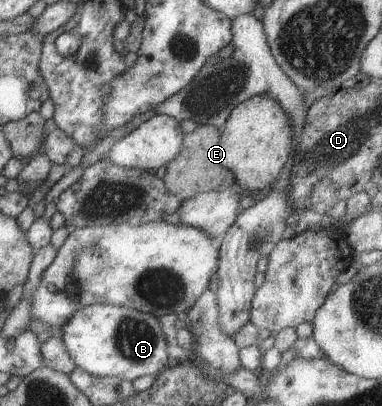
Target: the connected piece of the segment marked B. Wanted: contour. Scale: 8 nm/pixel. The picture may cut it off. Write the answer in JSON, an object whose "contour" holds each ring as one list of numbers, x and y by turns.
{"contour":[[96,303,80,307,72,313,72,317,60,327,58,335,72,359,75,367,82,369,94,377,117,377,132,381,143,375,156,375,166,367,168,351,166,341,160,329,158,318,130,307,112,305,111,303]]}

